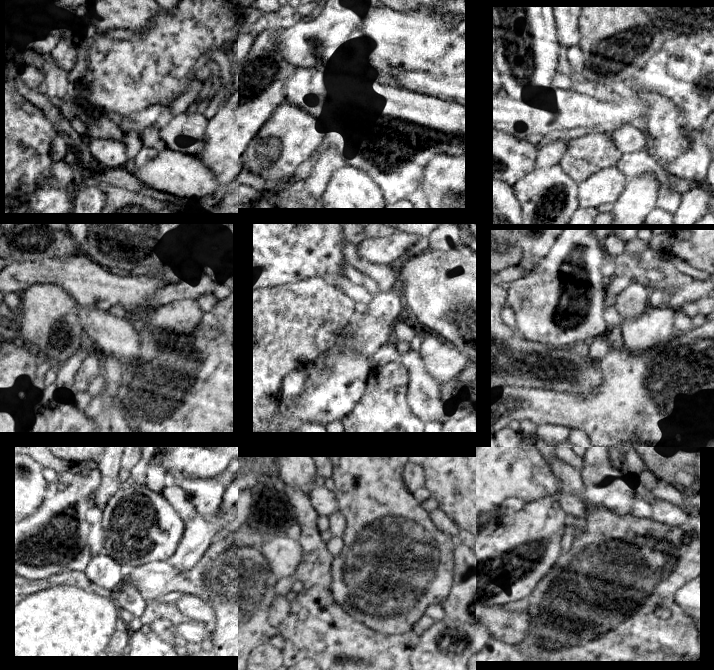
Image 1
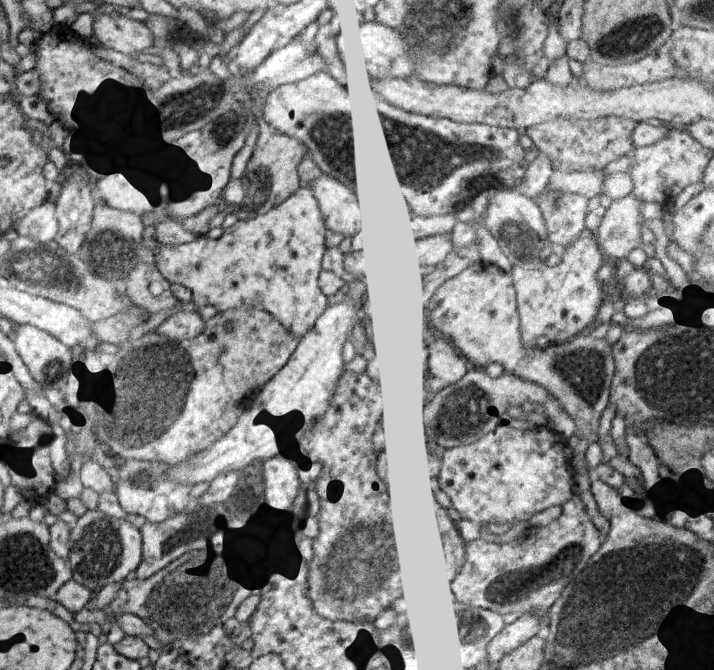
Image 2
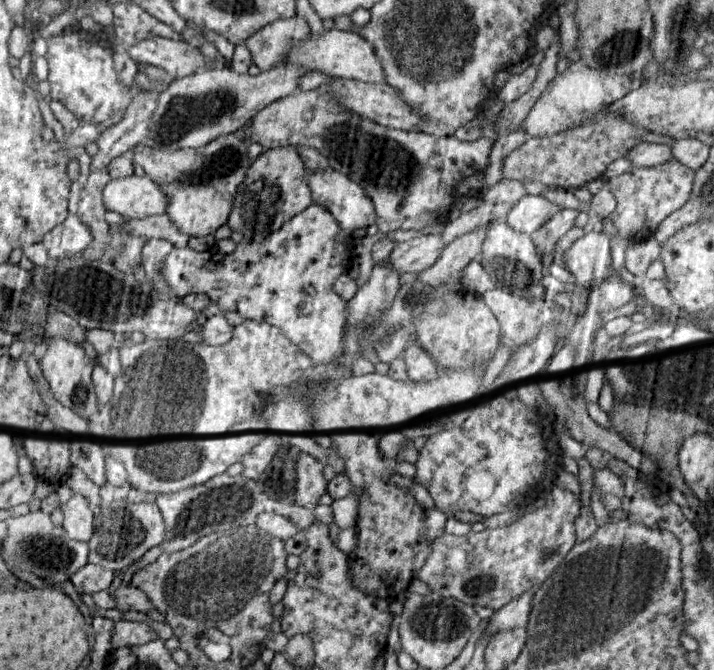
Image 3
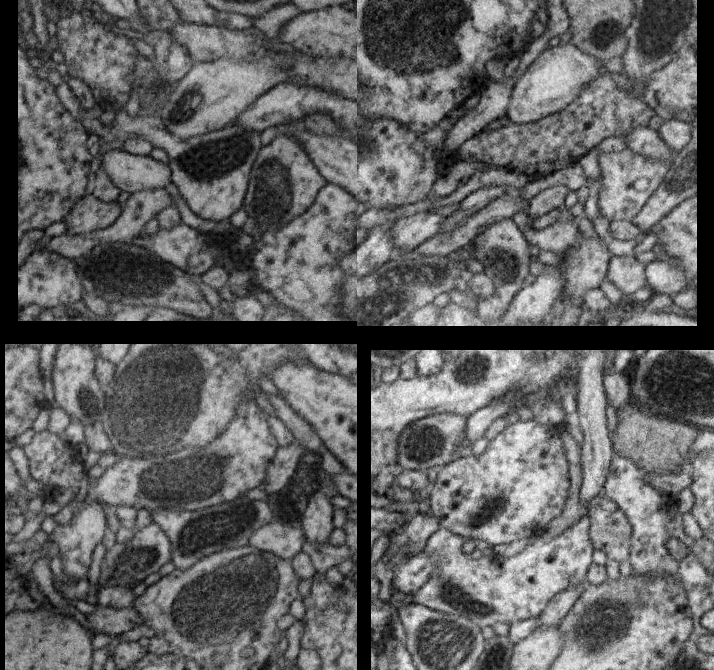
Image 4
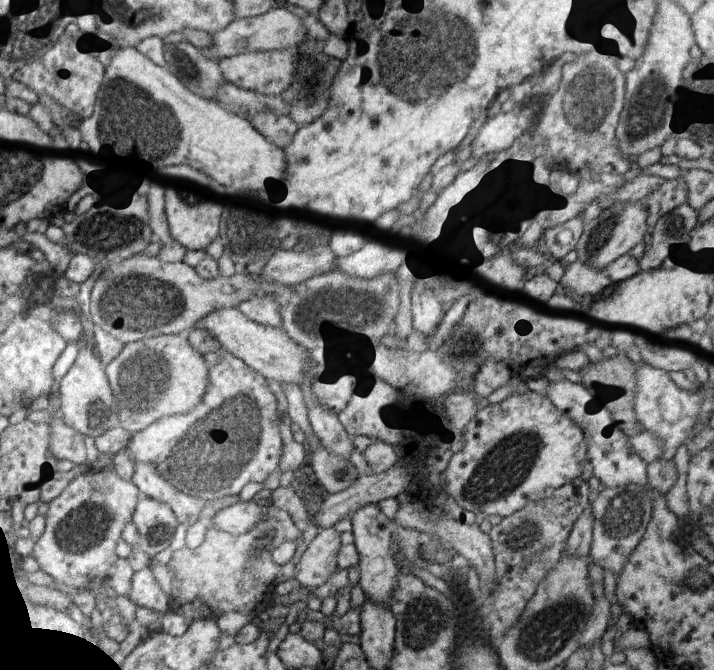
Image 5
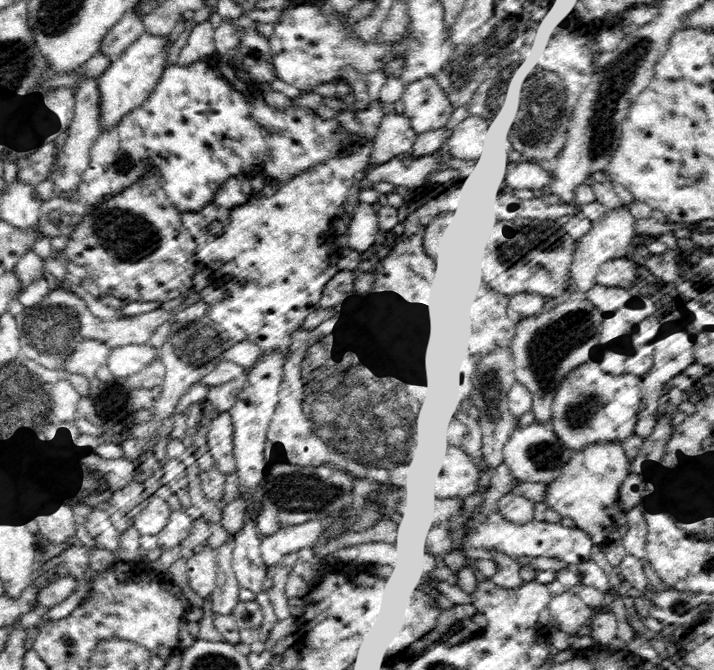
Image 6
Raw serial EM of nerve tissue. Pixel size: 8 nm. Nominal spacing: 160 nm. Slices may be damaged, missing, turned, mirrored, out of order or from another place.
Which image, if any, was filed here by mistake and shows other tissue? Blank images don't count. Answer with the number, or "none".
6

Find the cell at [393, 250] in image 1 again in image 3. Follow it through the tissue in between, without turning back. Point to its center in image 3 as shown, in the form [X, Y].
[414, 257]

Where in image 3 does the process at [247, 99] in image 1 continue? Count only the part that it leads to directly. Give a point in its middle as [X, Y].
[200, 186]

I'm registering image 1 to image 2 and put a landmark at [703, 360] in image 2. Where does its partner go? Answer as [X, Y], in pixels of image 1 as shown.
[702, 369]

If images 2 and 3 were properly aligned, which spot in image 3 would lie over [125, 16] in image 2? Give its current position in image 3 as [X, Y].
[139, 17]

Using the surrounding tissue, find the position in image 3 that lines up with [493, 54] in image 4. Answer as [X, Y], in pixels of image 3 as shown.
[511, 71]

